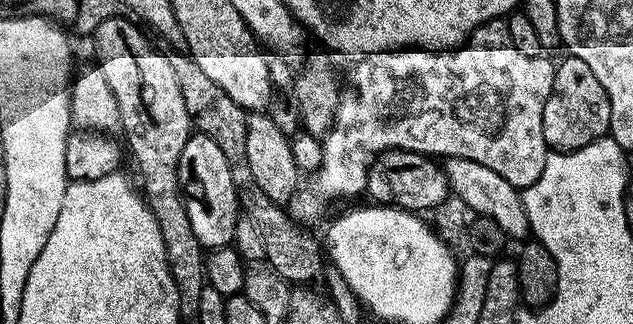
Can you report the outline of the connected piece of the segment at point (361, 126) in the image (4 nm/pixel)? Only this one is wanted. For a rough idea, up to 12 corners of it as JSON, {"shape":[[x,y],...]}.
{"shape":[[503,19],[455,50],[367,53],[286,204],[364,196],[382,152],[529,188],[556,64]]}

